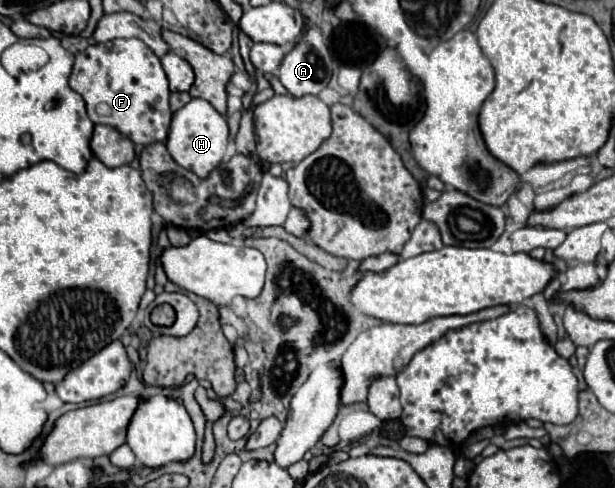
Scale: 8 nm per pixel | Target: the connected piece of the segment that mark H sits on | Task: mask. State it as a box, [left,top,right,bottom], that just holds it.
[166,99,228,177]

